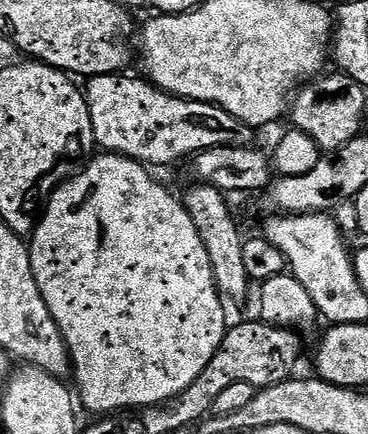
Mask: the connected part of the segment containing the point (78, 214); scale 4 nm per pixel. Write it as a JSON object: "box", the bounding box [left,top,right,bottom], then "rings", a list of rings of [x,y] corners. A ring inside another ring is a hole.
{"box":[29,151,229,415],"rings":[[[103,151],[92,156],[78,172],[68,177],[47,198],[35,231],[29,238],[33,275],[67,344],[71,356],[73,381],[79,384],[78,400],[82,408],[84,405],[89,412],[99,413],[95,415],[115,415],[127,410],[142,411],[173,399],[181,391],[185,391],[185,387],[189,387],[193,379],[197,379],[197,375],[205,371],[205,367],[209,367],[209,359],[213,359],[213,355],[223,346],[223,336],[227,334],[229,328],[227,313],[223,310],[225,301],[220,297],[219,289],[213,279],[209,251],[205,251],[205,243],[201,243],[201,235],[197,235],[197,227],[193,227],[193,219],[189,219],[189,211],[178,196],[174,197],[165,186],[158,185],[151,173],[154,172],[143,162],[134,161],[131,157],[123,157],[119,153]]]}

